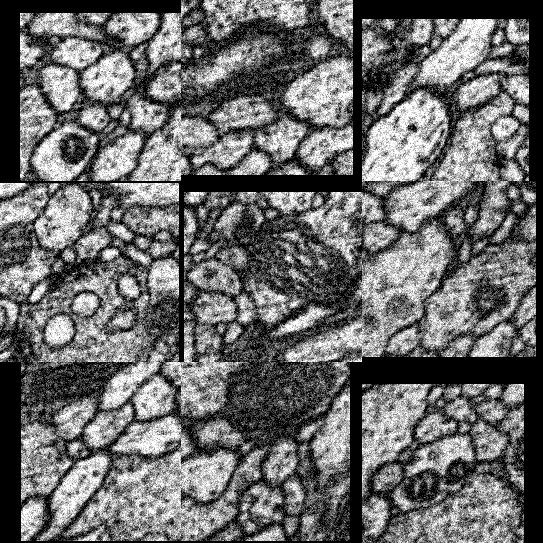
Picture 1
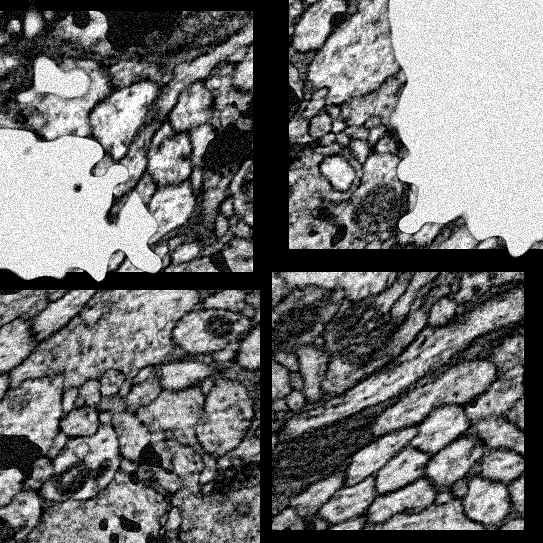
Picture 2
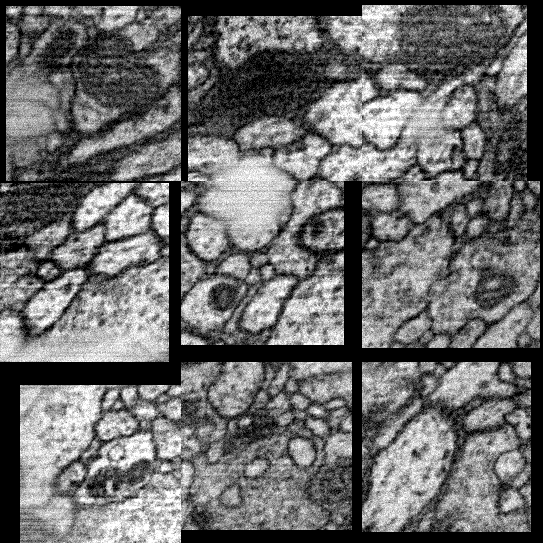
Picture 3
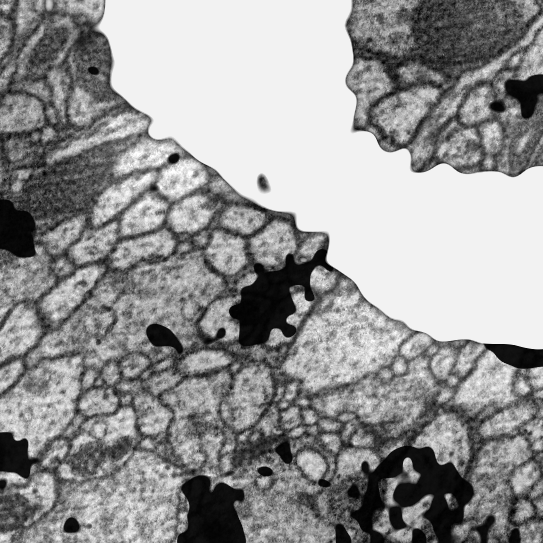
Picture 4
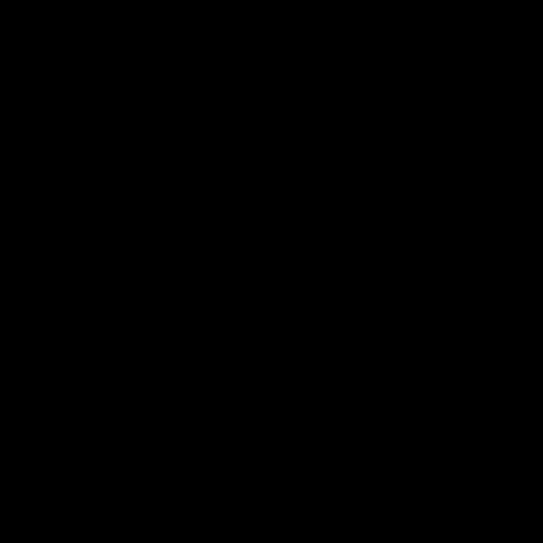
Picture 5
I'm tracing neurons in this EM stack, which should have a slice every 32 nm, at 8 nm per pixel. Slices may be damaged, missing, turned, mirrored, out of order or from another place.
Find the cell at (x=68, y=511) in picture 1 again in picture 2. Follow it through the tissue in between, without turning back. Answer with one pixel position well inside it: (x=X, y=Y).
(x=59, y=312)

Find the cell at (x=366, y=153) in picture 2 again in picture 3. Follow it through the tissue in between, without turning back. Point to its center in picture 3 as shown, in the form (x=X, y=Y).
(x=321, y=429)

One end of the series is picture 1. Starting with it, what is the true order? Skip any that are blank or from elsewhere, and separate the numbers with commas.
1, 3, 4, 2

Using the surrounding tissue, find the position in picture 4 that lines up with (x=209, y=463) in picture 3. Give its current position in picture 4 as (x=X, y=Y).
(x=219, y=476)

